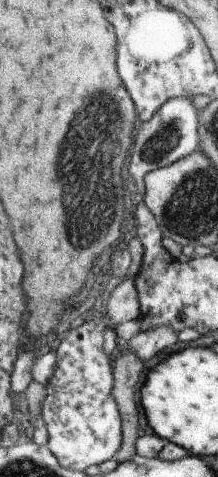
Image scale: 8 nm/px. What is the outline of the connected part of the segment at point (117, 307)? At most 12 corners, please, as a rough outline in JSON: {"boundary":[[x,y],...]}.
{"boundary":[[132,279],[105,301],[114,326],[138,319],[139,294]]}

